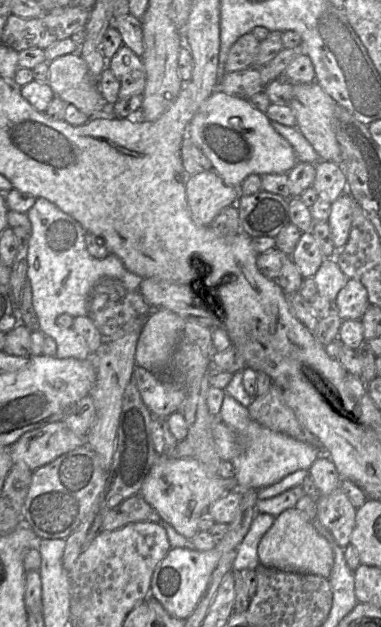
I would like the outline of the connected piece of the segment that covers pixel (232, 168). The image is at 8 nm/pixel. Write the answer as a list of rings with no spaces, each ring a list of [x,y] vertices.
[[[217,89],[197,110],[187,127],[187,137],[211,161],[213,170],[226,184],[239,189],[250,174],[288,174],[298,159],[292,145],[271,125],[266,112],[254,108],[249,99],[226,94]]]

